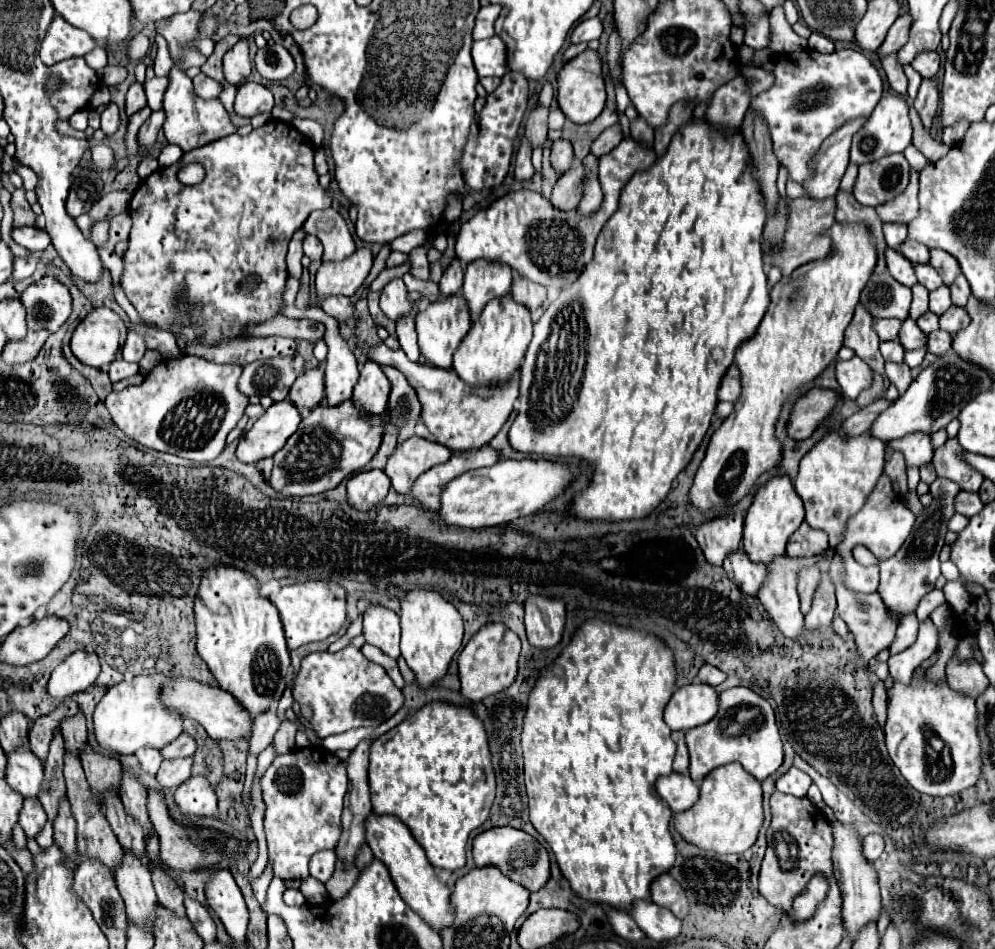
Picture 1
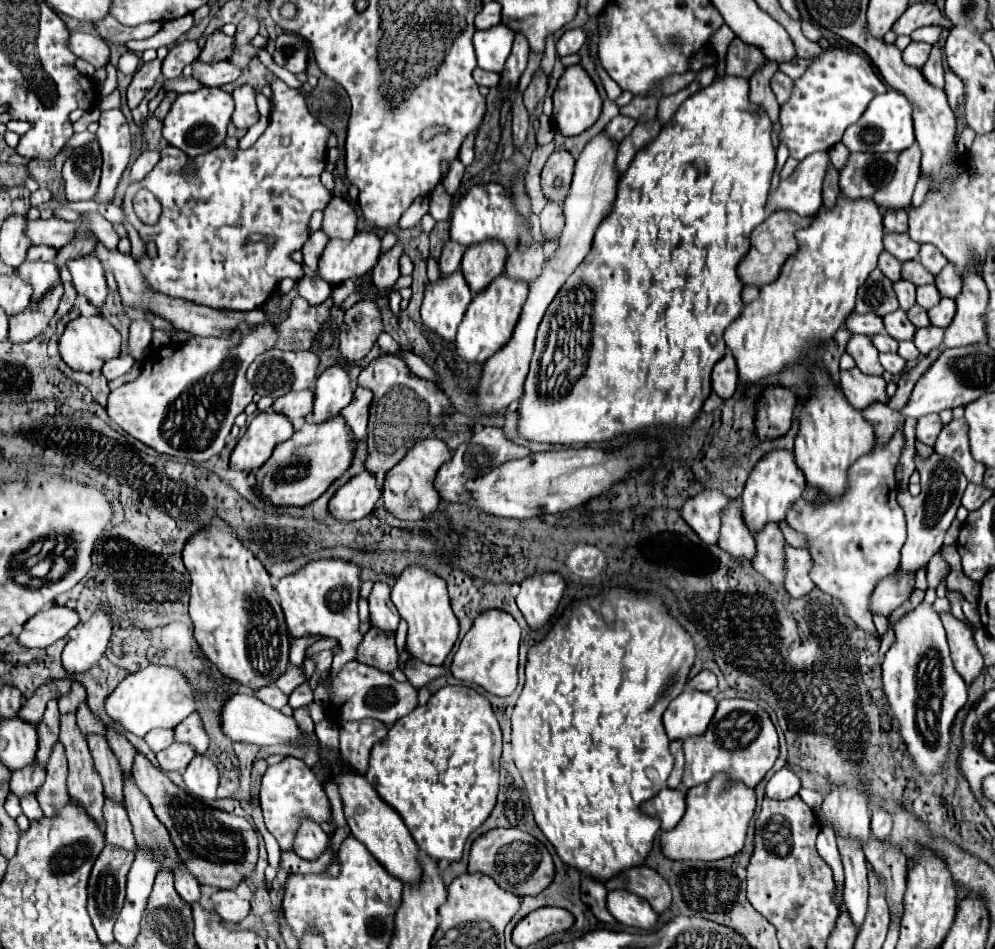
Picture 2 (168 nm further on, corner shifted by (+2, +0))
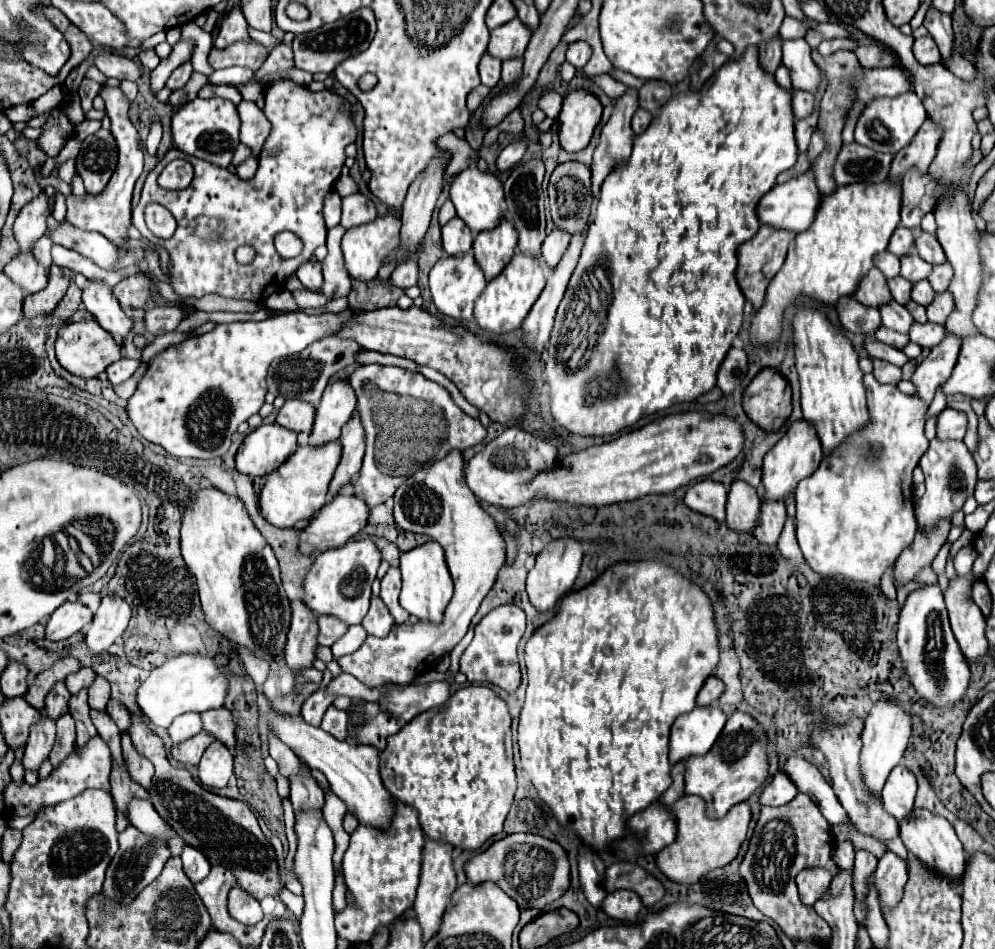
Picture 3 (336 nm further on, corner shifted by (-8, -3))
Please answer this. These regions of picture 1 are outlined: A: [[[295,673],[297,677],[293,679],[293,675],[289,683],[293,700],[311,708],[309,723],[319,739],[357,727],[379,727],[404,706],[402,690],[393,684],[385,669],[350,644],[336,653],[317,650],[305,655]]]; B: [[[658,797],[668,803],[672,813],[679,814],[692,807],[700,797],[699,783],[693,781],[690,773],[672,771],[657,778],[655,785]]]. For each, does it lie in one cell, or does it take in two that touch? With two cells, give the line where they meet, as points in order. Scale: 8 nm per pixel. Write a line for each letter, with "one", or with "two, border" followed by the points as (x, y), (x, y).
A: one
B: one

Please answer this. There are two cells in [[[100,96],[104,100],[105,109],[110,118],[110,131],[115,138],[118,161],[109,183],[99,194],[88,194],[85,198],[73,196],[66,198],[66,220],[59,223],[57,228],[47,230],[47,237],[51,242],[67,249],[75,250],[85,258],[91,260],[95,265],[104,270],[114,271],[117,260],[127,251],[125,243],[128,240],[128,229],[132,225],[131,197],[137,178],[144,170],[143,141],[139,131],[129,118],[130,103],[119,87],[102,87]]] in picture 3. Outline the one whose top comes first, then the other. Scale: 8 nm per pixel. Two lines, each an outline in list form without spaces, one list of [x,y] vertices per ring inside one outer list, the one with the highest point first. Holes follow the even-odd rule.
[[[103,86],[100,90],[100,96],[105,104],[104,110],[106,110],[111,121],[110,131],[117,145],[117,166],[113,171],[113,175],[111,175],[111,179],[109,179],[109,183],[99,194],[88,194],[82,199],[73,196],[73,193],[66,197],[66,219],[67,222],[70,222],[76,228],[104,234],[105,238],[114,242],[125,252],[127,251],[125,243],[128,240],[128,229],[132,225],[131,197],[135,182],[137,182],[137,178],[141,176],[144,170],[145,149],[139,131],[137,131],[129,118],[130,103],[126,100],[123,92],[121,92],[119,87]]]
[[[67,219],[60,222],[57,228],[47,230],[46,235],[53,245],[75,250],[104,270],[114,271],[117,260],[125,253],[104,234],[76,228]]]

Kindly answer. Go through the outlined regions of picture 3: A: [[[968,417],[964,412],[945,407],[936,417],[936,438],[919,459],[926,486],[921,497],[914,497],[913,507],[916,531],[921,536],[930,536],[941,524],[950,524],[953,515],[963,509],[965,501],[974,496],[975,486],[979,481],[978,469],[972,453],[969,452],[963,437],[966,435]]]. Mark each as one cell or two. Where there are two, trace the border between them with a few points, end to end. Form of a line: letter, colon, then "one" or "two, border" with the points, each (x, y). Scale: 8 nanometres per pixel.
A: two, border (936, 438), (940, 440), (962, 441)

